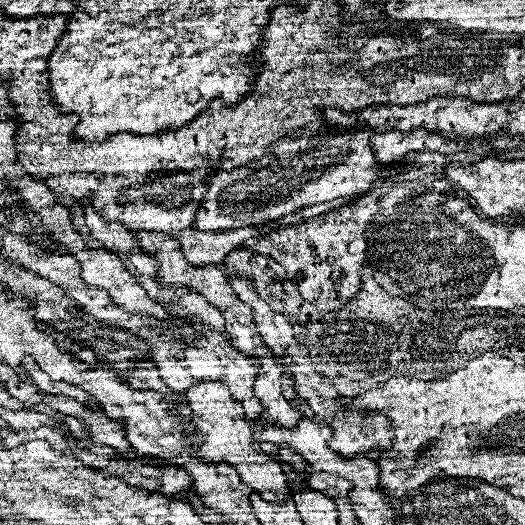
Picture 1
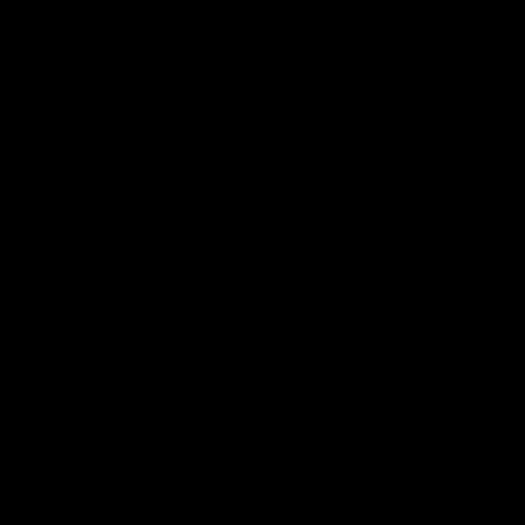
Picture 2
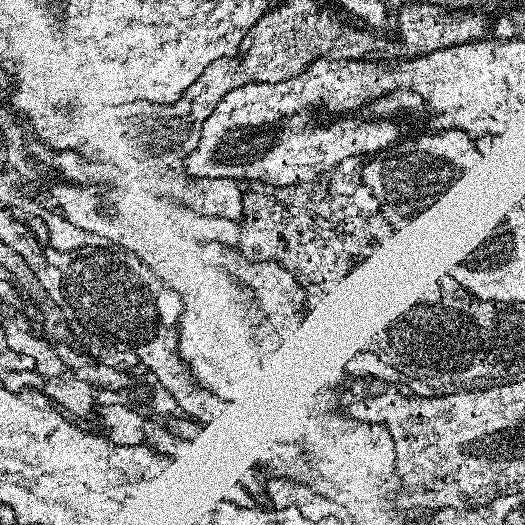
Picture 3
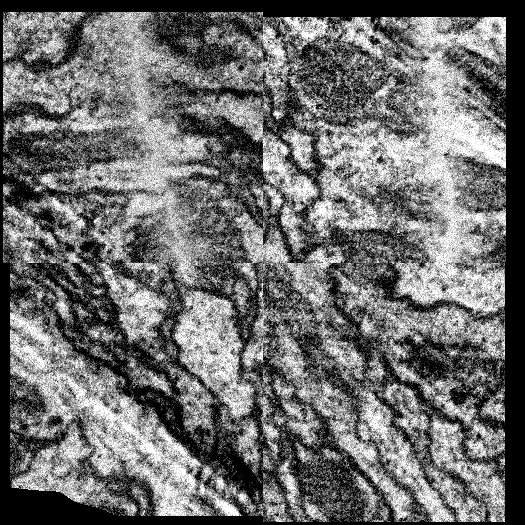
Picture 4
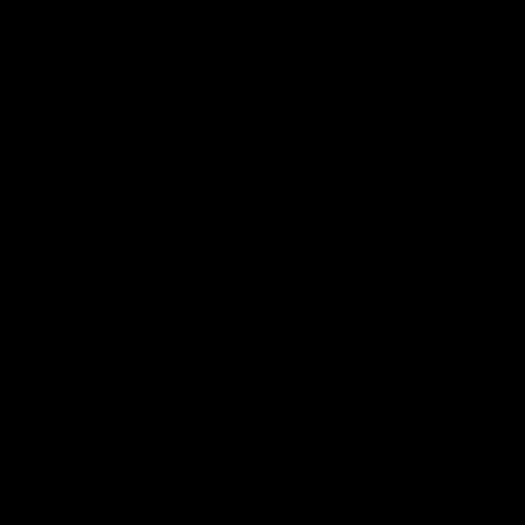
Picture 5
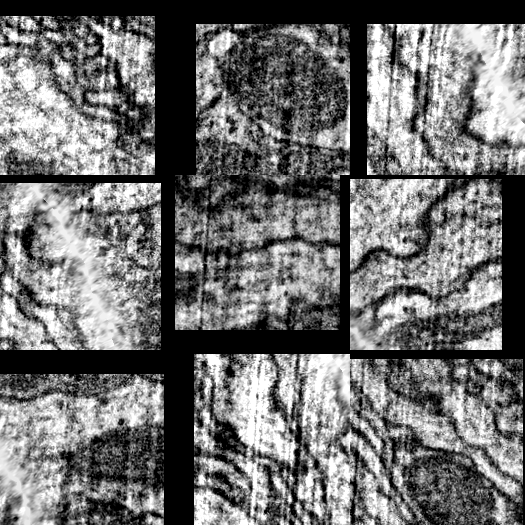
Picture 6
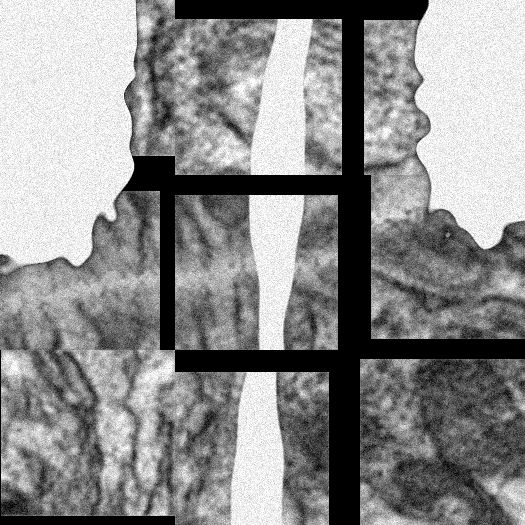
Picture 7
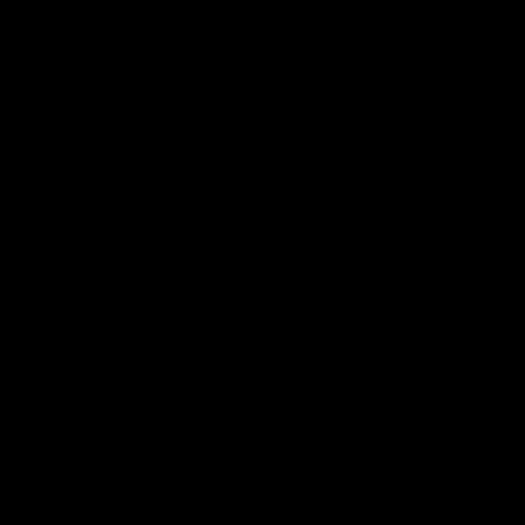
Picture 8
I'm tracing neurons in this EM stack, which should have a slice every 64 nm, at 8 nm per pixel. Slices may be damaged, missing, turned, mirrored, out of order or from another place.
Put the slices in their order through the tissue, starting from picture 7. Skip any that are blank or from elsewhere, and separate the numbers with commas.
7, 1, 4, 6, 3

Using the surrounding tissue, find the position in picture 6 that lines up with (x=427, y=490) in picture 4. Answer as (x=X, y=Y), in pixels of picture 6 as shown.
(x=9, y=302)

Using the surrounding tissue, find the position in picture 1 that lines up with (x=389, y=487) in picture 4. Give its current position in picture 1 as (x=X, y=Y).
(x=126, y=328)

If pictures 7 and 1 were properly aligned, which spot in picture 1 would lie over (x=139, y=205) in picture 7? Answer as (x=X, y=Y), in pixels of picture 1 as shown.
(x=108, y=250)

